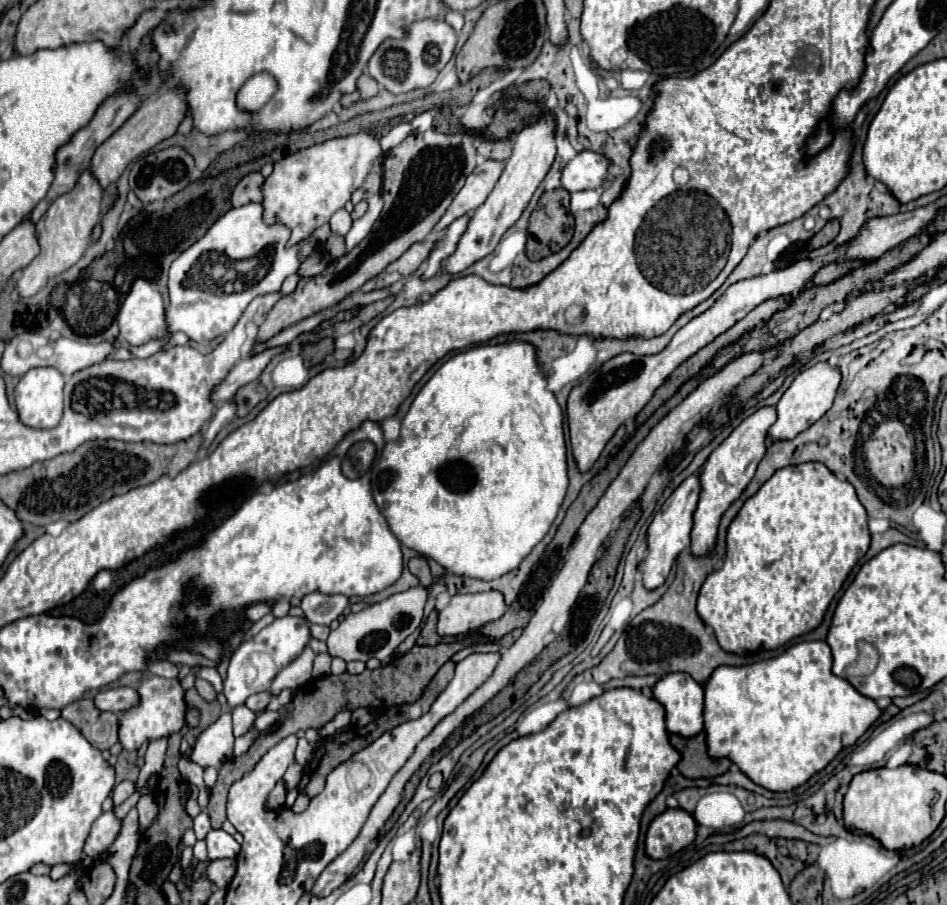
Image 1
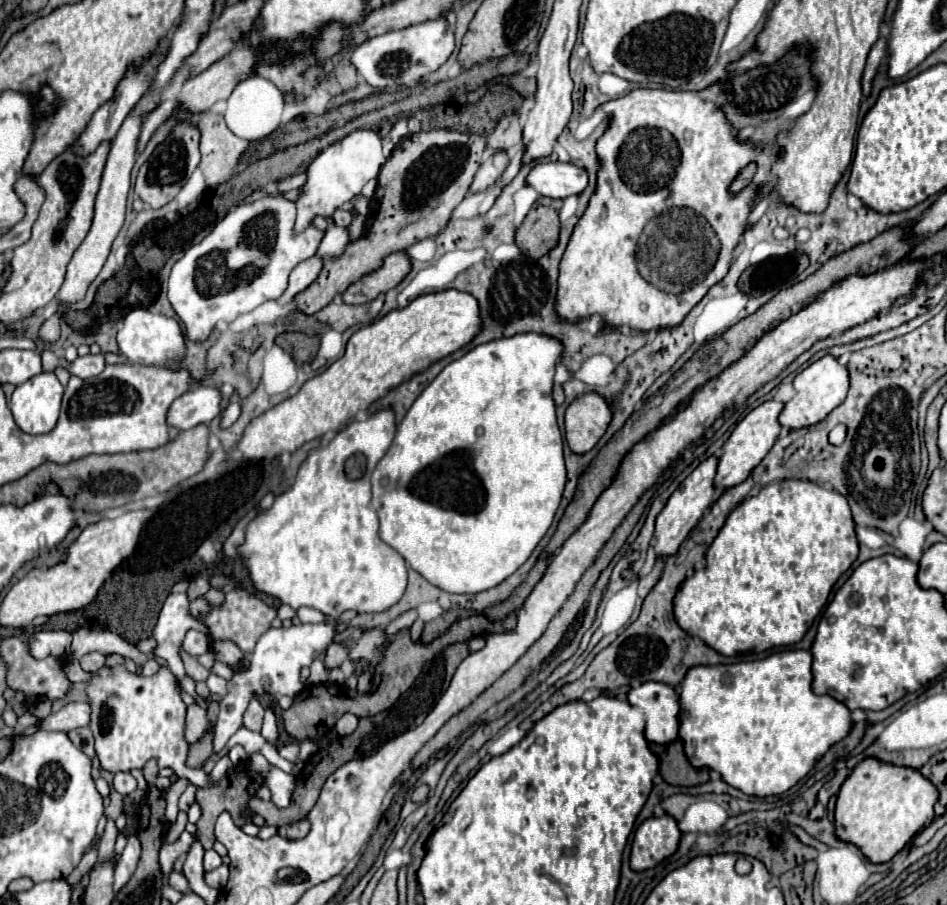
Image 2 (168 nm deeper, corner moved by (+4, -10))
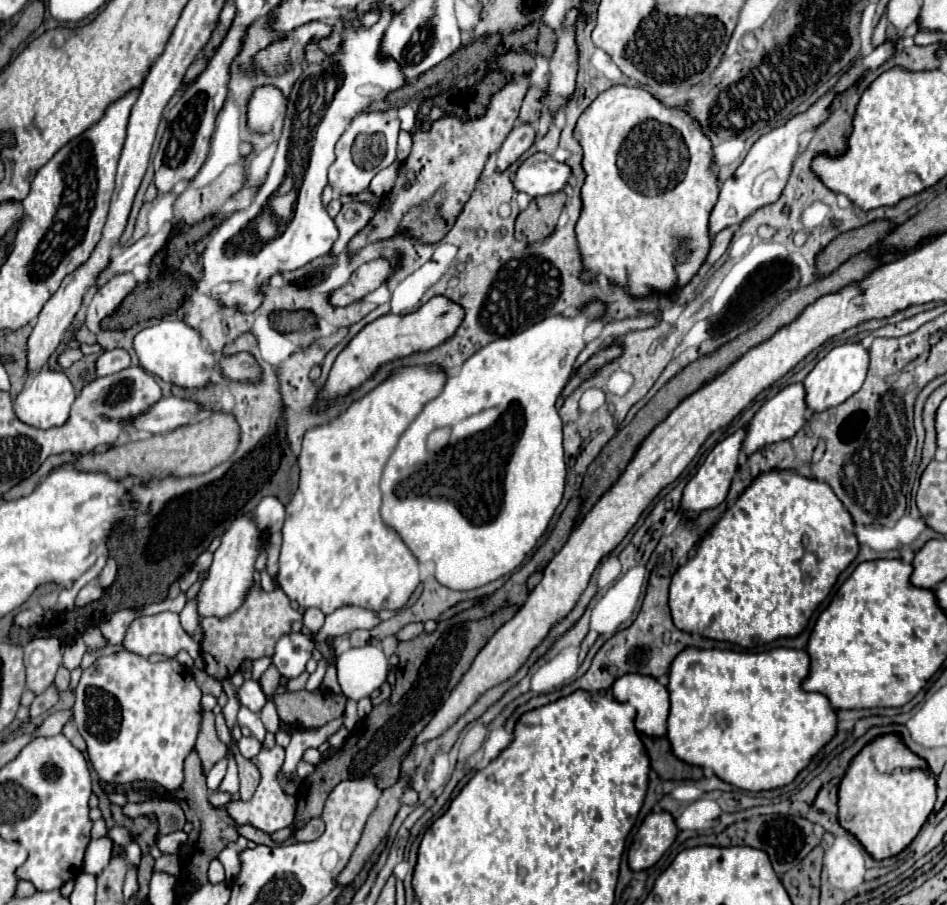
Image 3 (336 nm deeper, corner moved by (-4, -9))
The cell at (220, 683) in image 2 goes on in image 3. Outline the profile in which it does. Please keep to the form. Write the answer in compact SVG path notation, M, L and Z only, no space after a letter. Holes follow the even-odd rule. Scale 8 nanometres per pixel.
M246 680L240 688L240 702L248 706L252 712L260 712L266 704L266 694L262 692L260 684L256 684L254 680Z

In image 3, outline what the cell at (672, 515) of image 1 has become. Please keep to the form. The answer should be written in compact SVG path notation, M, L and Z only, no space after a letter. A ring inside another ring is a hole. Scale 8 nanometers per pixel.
M738 428L734 434L726 436L722 442L718 442L712 448L712 452L706 456L704 464L698 468L698 472L694 474L694 478L684 488L684 496L682 496L684 516L694 518L702 510L716 508L718 504L724 502L724 498L728 494L728 488L730 488L730 482L732 482L732 478L736 474L736 468L738 468L738 456L740 456L740 448L742 448L744 436L746 436L746 430L744 428Z

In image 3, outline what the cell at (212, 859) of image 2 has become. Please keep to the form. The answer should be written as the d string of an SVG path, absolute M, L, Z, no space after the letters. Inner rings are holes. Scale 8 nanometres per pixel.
M212 860L212 862L210 862L208 880L210 880L210 884L220 884L220 882L224 882L224 868L222 868L222 864L220 864L218 860Z

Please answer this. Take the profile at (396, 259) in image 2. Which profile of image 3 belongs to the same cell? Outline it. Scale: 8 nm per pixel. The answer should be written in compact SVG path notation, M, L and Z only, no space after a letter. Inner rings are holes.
M386 258L370 260L362 264L344 286L332 290L328 302L332 306L348 306L360 300L362 296L374 292L378 286L382 286L388 276L390 276L390 262Z

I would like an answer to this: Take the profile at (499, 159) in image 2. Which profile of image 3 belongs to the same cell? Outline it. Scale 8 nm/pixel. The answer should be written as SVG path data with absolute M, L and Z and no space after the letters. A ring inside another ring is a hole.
M518 122L508 138L504 140L498 160L496 160L496 170L506 170L512 162L516 162L532 144L536 142L536 130L532 124Z

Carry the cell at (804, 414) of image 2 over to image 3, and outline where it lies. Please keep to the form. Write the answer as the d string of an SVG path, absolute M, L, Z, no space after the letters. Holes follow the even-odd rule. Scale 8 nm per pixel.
M856 342L856 344L840 344L840 346L832 348L814 366L814 370L804 380L808 408L812 412L824 412L824 410L828 410L832 406L842 404L844 400L848 400L852 394L856 394L862 388L866 372L868 372L868 364L870 364L868 350L860 342Z

